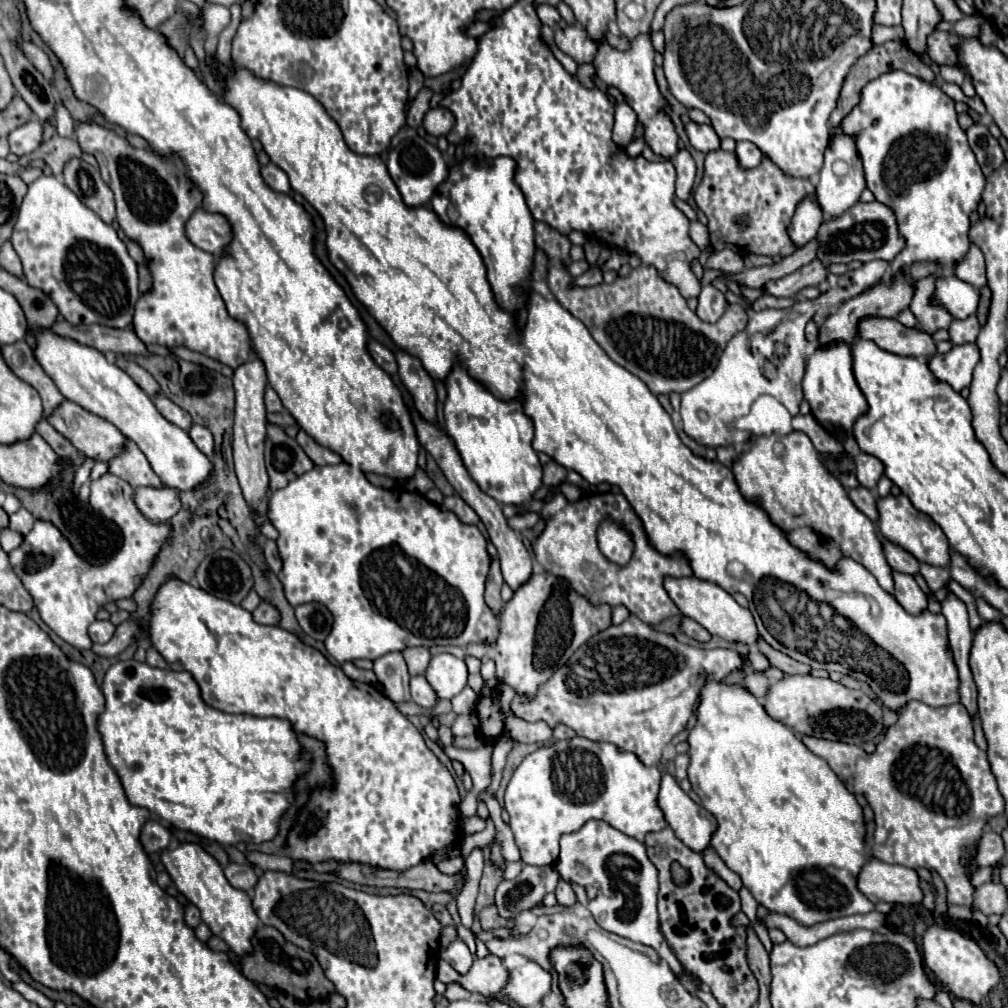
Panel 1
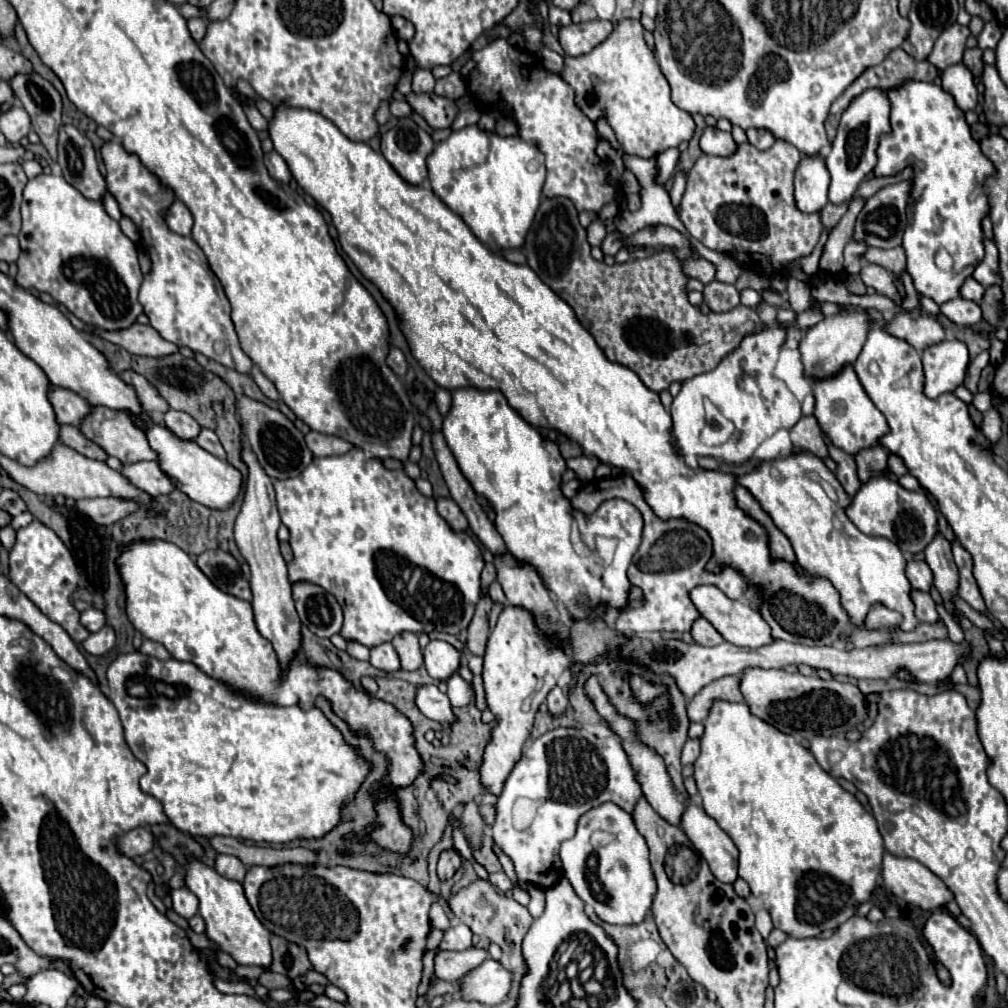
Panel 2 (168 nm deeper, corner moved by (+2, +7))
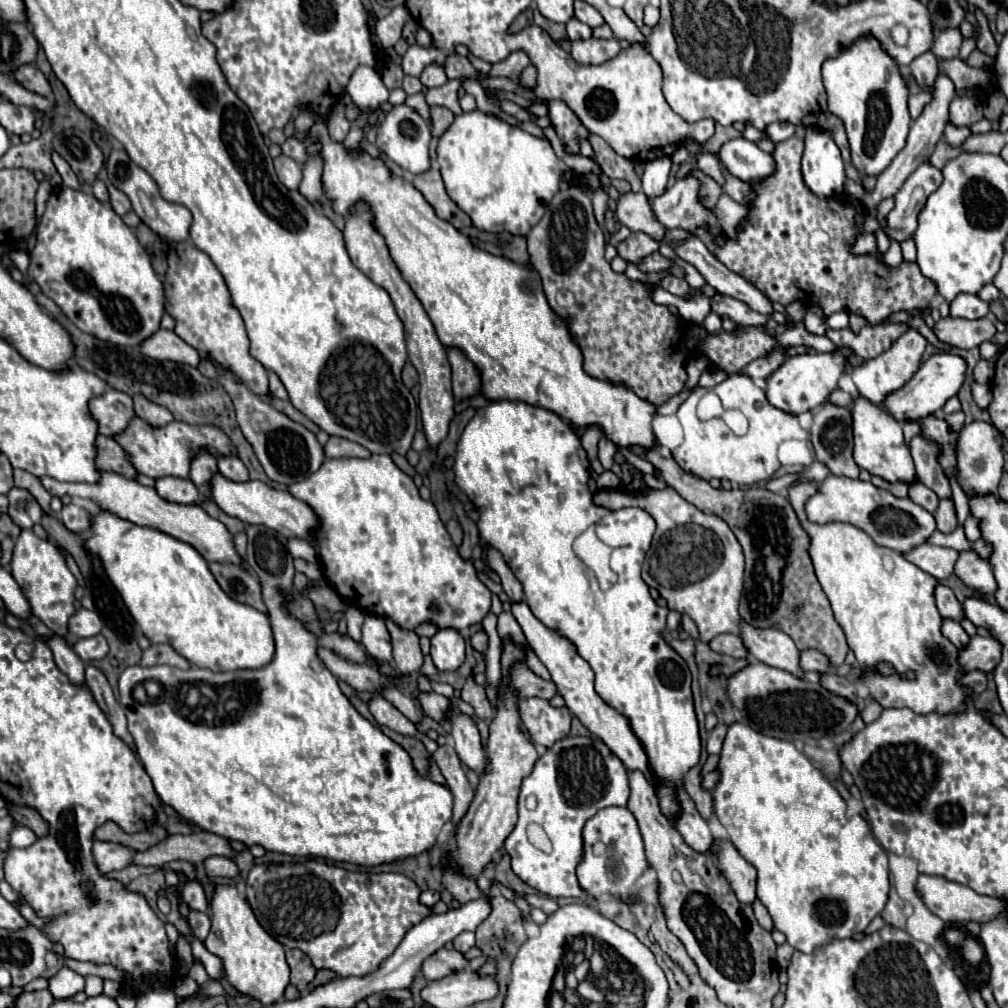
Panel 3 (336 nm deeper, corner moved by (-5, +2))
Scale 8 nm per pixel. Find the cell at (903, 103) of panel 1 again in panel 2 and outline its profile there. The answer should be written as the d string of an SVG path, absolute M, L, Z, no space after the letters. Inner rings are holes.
M906 79L898 87L886 89L886 95L892 107L890 111L892 131L884 133L878 141L876 149L878 163L874 167L874 177L892 177L894 173L900 173L906 167L914 169L909 201L909 205L912 205L912 216L904 231L904 243L902 243L908 257L906 271L912 277L914 287L920 295L930 297L938 305L944 305L946 301L958 297L962 281L972 275L972 269L984 257L980 221L988 213L988 201L986 195L982 193L982 183L988 175L994 173L994 167L980 151L980 145L972 139L964 113L960 111L960 107L956 105L954 97L948 91L944 91L934 83ZM940 249L944 249L952 257L950 269L940 269L936 265L936 253Z

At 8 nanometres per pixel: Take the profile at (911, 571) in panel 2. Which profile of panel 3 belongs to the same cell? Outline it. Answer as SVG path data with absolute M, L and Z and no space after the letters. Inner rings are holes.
M947 586L935 588L935 600L937 600L937 608L939 608L943 618L949 618L949 620L955 620L955 622L961 622L965 618L963 606L959 604L955 594Z

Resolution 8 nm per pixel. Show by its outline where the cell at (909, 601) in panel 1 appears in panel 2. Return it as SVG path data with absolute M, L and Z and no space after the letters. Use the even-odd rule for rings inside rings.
M912 589L910 597L912 597L912 603L914 603L914 615L916 615L918 621L936 623L940 619L938 613L936 613L936 603L932 601L932 597L926 591Z

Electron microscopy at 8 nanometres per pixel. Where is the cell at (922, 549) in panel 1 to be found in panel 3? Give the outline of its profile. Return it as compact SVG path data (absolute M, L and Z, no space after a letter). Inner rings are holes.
M829 474L809 500L805 502L807 520L813 524L829 524L829 522L845 522L863 530L873 538L877 546L885 546L897 552L907 552L917 544L923 544L937 528L935 518L911 502L909 498L895 498L891 492L875 488L871 482L853 480L847 476Z

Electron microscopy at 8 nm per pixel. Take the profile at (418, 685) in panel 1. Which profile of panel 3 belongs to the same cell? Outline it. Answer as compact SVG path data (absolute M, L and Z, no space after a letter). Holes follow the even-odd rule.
M455 712L451 734L455 740L455 752L459 754L461 762L479 774L485 772L489 758L487 758L485 748L481 744L477 726L473 726L473 722L469 722L469 718L465 718L465 714Z

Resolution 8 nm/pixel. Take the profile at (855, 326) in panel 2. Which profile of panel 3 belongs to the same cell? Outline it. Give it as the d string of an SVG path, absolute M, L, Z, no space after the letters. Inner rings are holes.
M841 348L835 354L801 354L793 358L785 358L785 362L767 378L765 396L771 406L787 412L787 414L803 414L813 410L825 402L825 398L837 388L837 380L841 374L847 372L847 356L851 350Z

